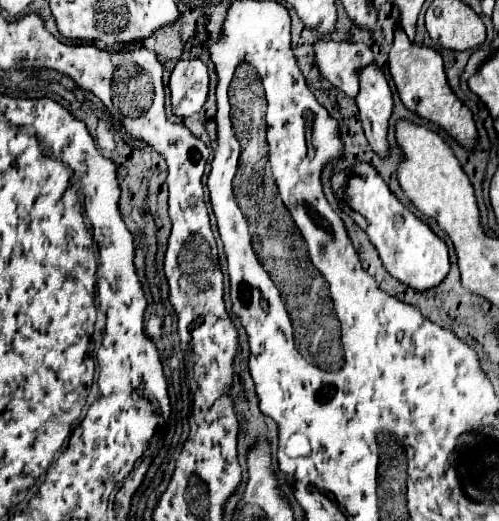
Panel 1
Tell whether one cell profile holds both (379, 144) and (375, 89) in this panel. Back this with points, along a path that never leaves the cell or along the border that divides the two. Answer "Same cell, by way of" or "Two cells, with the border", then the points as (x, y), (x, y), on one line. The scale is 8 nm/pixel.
Same cell, by way of (382, 116)

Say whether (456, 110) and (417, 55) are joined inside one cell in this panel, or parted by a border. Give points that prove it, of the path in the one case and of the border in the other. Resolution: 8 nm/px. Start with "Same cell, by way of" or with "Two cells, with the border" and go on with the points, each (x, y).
Same cell, by way of (451, 119)

